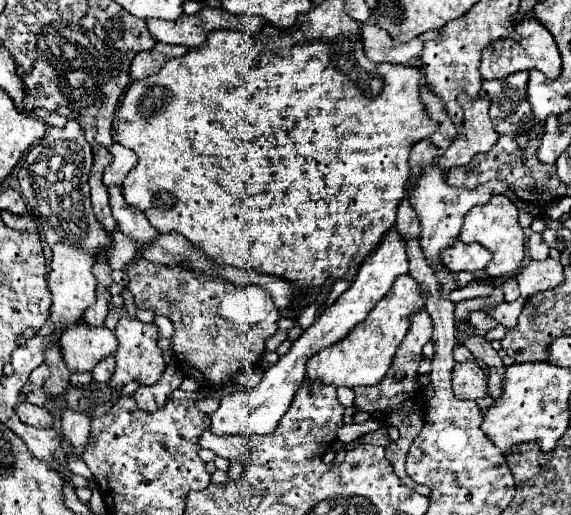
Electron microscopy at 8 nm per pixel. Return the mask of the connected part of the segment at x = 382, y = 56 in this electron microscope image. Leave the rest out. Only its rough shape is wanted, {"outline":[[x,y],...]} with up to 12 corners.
{"outline":[[373,21],[361,25],[363,51],[373,63],[409,65],[427,31],[407,43],[393,41]]}

